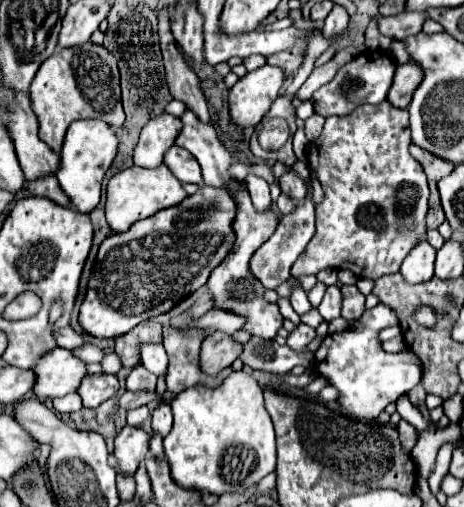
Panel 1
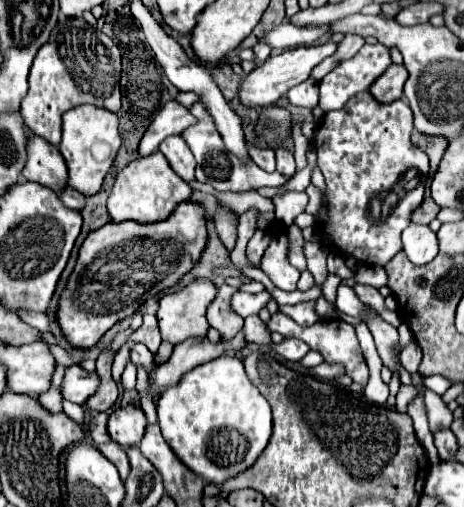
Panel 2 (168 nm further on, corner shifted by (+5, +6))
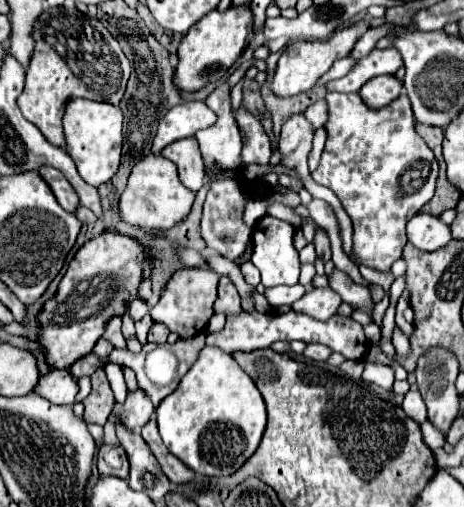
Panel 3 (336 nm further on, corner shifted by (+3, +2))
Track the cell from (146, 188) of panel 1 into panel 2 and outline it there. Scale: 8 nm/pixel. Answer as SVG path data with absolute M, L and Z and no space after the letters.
M157 150L145 158L135 158L117 174L113 190L107 200L107 210L113 222L125 220L135 220L139 224L161 222L169 218L181 202L187 202L191 198L191 192L193 192L191 186L173 172L165 156Z

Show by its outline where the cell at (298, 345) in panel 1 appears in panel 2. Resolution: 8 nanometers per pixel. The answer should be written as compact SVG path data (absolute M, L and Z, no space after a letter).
M315 300L311 302L301 302L301 304L293 304L293 306L281 306L279 308L283 314L291 316L297 324L301 326L311 326L317 322L317 312L315 312Z

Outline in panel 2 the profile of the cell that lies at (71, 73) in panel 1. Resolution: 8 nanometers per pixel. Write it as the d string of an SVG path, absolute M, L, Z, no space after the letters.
M81 16L65 18L55 26L51 38L39 48L33 60L29 72L29 92L21 100L21 116L25 126L53 146L59 146L61 116L69 108L79 104L93 104L113 112L121 108L119 76L121 54L117 44L101 30L87 24Z

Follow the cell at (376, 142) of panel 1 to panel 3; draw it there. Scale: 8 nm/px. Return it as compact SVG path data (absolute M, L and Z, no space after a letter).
M329 92L325 100L329 108L327 142L319 168L311 176L317 184L331 188L349 214L359 264L389 272L407 244L405 224L433 198L437 160L415 132L415 116L405 92L379 110L367 108L359 94Z

